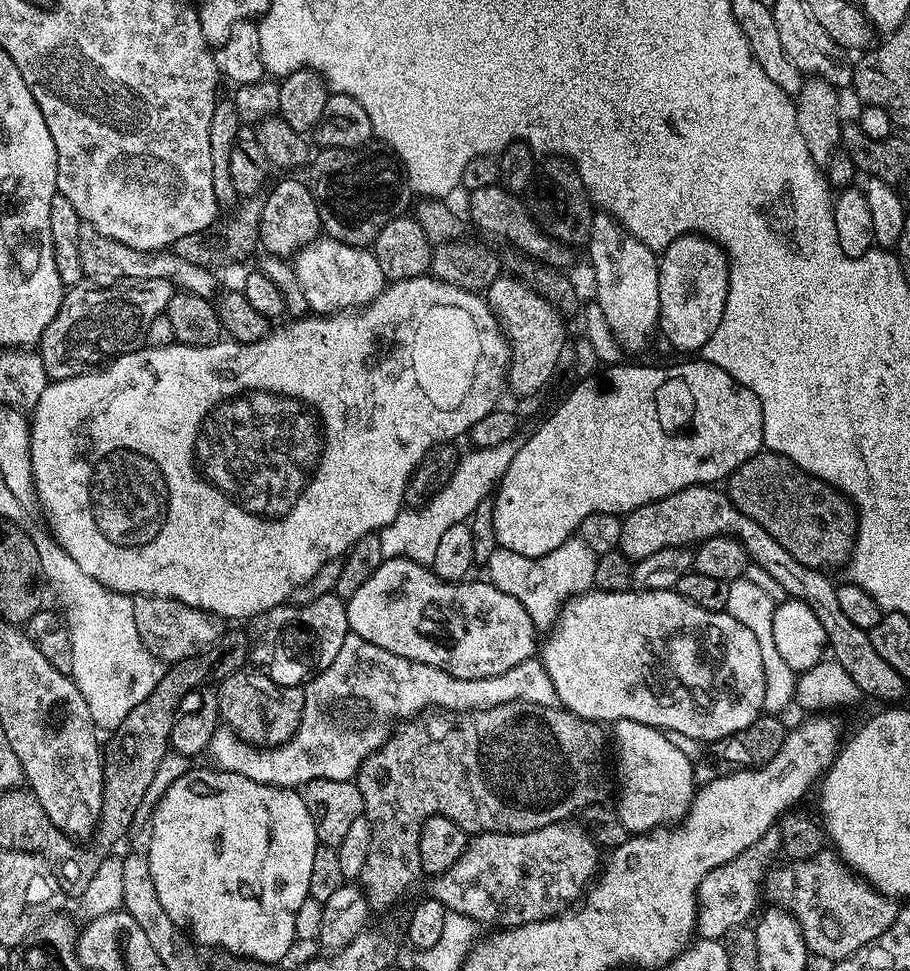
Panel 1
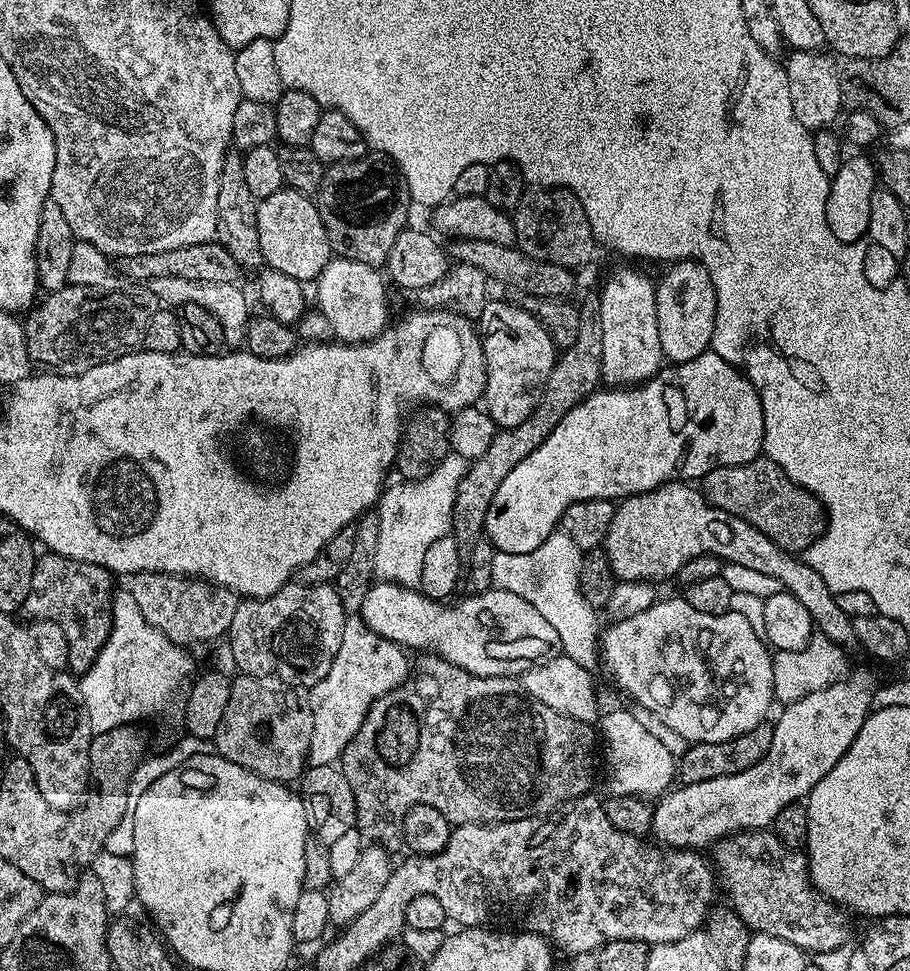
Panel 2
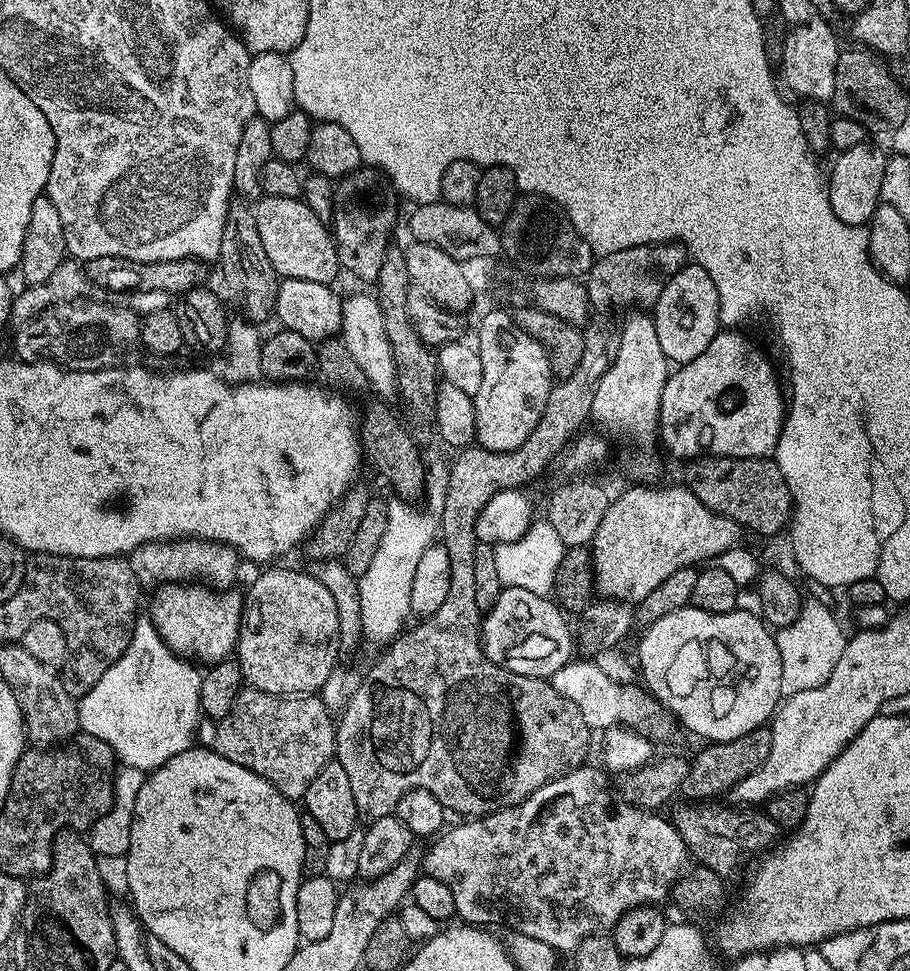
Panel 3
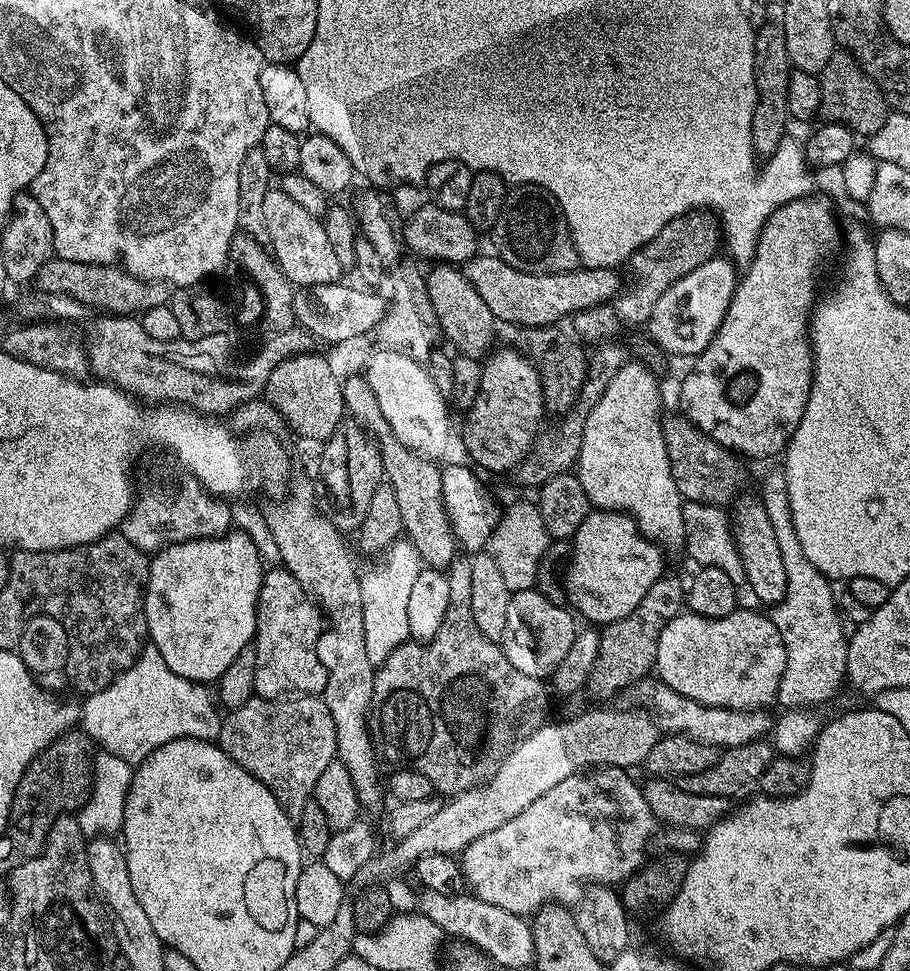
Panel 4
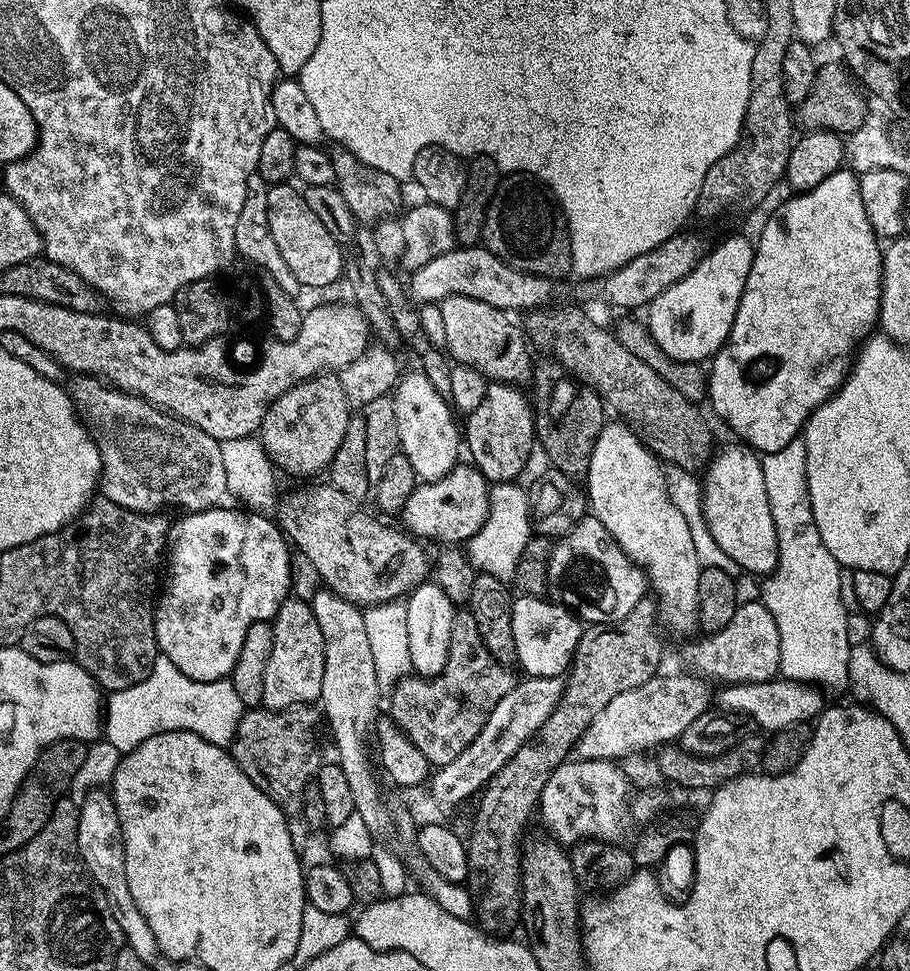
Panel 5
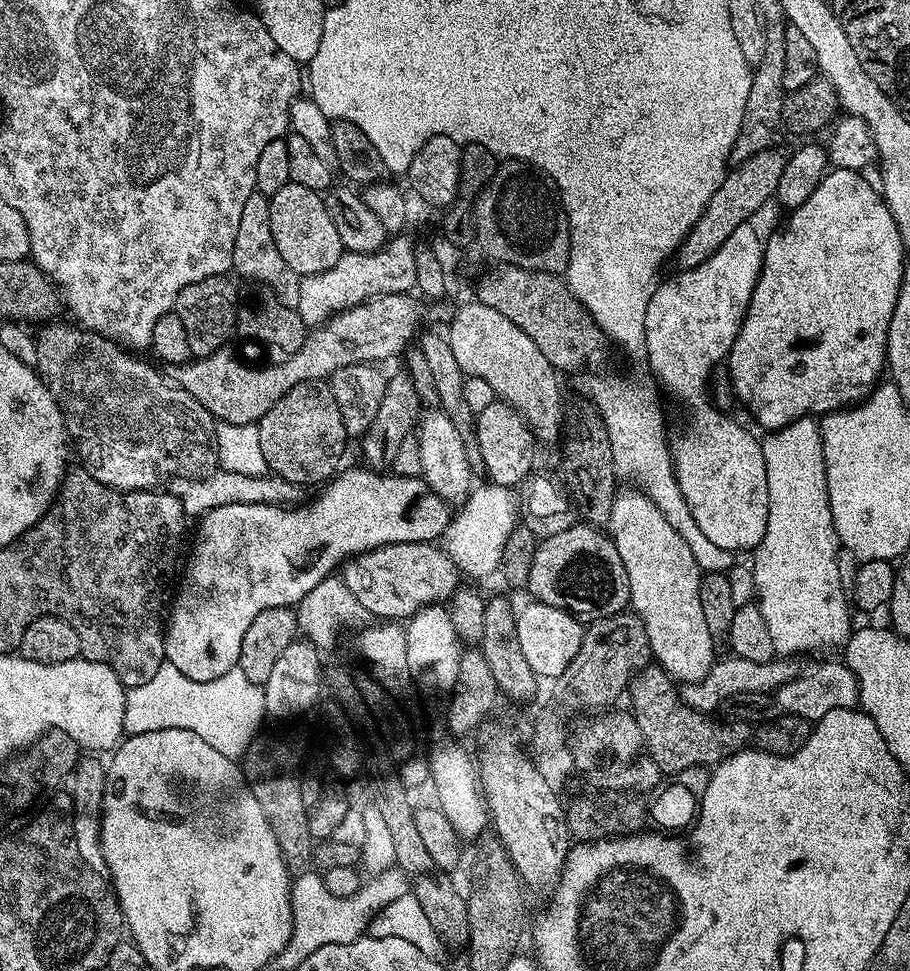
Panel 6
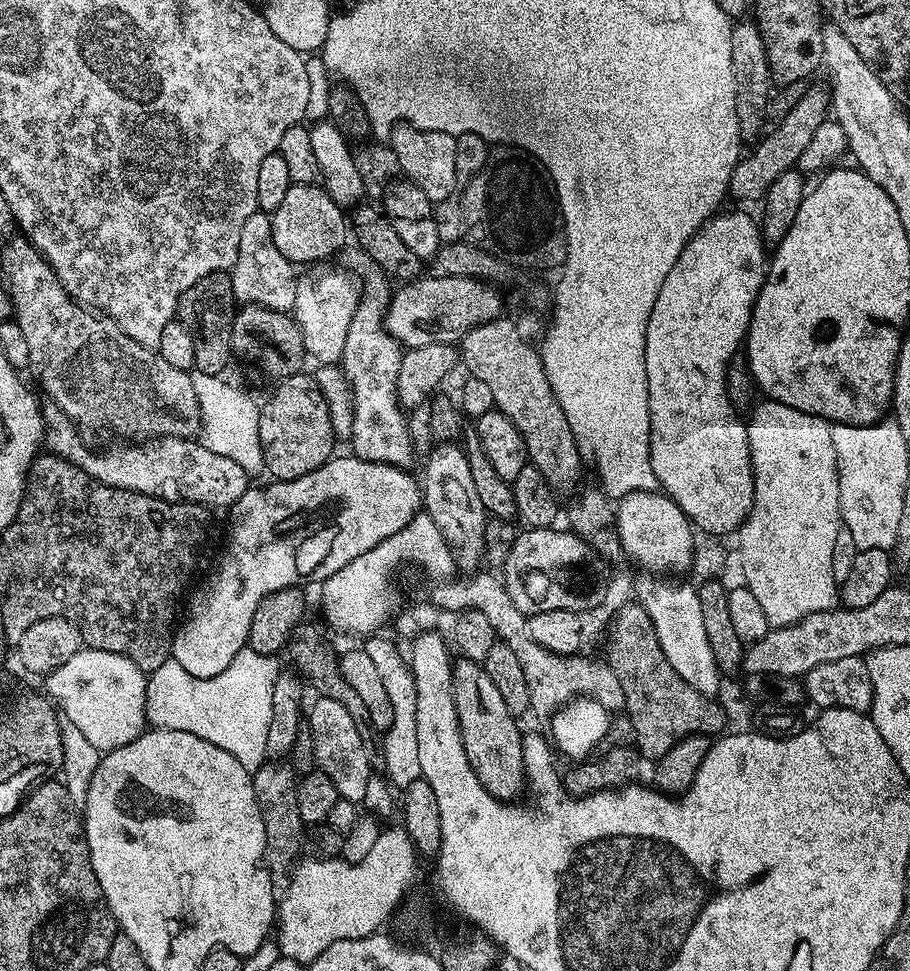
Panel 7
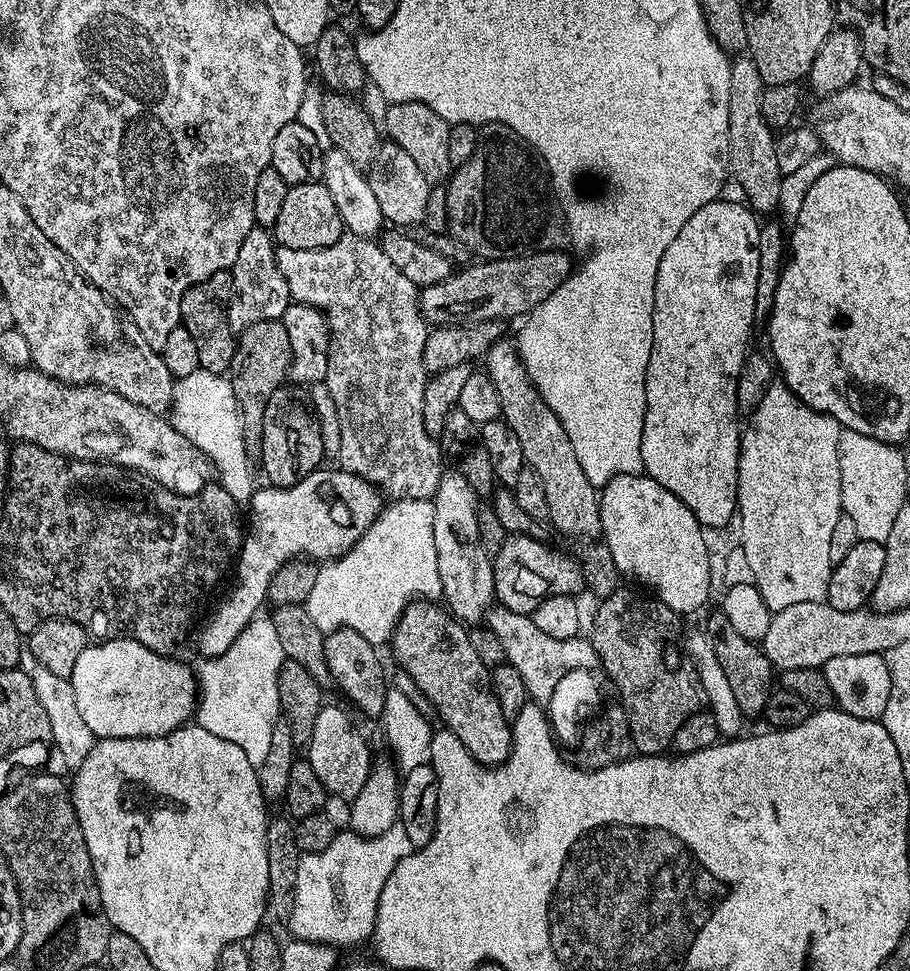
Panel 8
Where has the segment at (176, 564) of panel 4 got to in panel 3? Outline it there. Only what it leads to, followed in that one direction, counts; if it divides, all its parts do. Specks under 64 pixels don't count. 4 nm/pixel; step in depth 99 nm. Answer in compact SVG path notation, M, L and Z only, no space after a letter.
M177 582L160 585L153 596L156 597L152 600L150 613L152 625L158 630L162 642L166 642L176 656L211 666L235 653L240 633L240 613L244 611L239 591L213 590L200 582Z

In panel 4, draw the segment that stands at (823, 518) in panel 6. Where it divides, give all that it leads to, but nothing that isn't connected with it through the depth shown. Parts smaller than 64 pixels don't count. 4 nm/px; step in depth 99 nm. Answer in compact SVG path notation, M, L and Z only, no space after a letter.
M776 470L764 480L764 490L760 494L761 503L770 518L770 526L774 526L774 534L778 537L778 550L782 550L782 563L786 565L786 598L771 609L770 615L774 626L778 626L778 634L782 634L782 642L786 646L786 662L788 668L782 674L780 688L776 691L776 700L784 710L812 710L815 704L824 704L840 687L845 687L848 674L848 640L842 613L838 607L837 593L832 593L833 581L821 574L818 566L806 558L802 550L802 542L798 542L798 534L794 530L794 522L790 514L790 498L783 471Z

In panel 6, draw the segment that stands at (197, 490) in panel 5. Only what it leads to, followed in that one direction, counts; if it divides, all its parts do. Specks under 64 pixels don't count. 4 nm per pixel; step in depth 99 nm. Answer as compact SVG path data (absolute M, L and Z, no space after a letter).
M54 322L48 325L45 325L44 328L41 330L40 334L37 333L36 336L36 349L38 350L38 362L35 365L35 368L37 370L37 375L40 377L40 379L43 381L44 385L47 387L48 390L51 392L51 396L54 398L56 402L58 402L60 413L63 415L63 422L67 426L67 432L69 435L69 439L74 443L75 449L76 446L78 448L78 452L82 458L83 461L81 463L83 464L83 467L86 472L88 472L92 477L95 478L96 481L102 482L103 485L108 485L111 488L118 489L120 491L149 491L152 489L155 489L156 487L159 487L161 484L160 482L166 480L169 478L173 479L177 473L183 474L189 478L200 478L204 475L207 475L217 463L218 457L215 453L215 441L216 441L216 419L214 416L210 415L209 411L206 410L204 406L200 402L198 402L197 399L194 399L191 394L189 394L188 391L185 390L185 388L181 388L179 384L177 384L171 377L166 378L160 371L162 371L155 363L148 363L136 356L135 353L132 353L131 351L125 350L121 345L113 344L107 337L101 336L100 333L94 333L90 331L89 329L81 328L75 325L72 325L71 323L68 324L56 324L60 322Z

